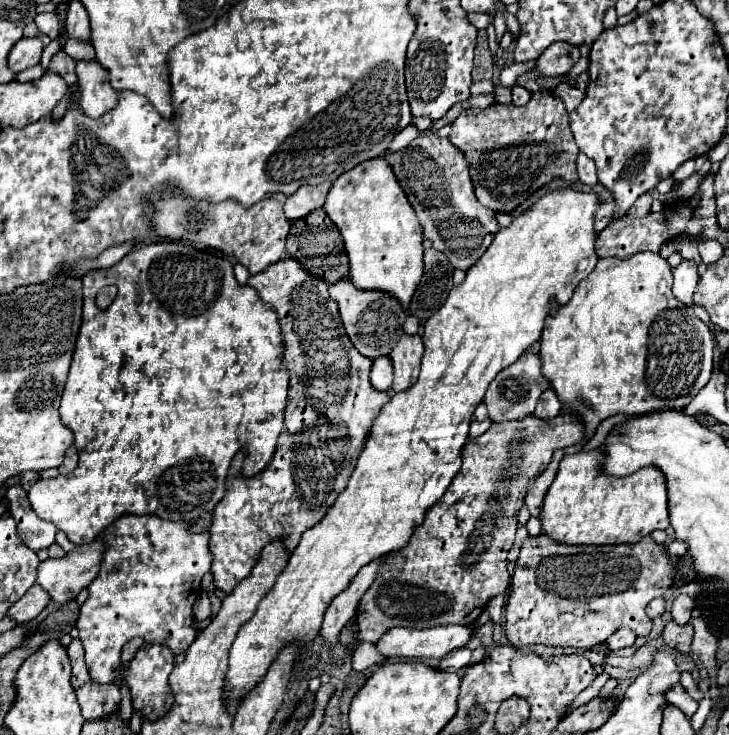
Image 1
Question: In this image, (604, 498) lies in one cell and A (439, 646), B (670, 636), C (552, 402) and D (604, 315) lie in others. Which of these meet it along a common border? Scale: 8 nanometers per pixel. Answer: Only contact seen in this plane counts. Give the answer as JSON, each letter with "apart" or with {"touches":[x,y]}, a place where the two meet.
{"A":"apart","B":"apart","C":"apart","D":{"touches":[573,453]}}

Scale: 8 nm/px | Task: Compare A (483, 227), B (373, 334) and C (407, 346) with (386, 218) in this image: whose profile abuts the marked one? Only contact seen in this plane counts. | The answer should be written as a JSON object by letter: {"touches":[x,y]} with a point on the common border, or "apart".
{"A":{"touches":[405,195]},"B":{"touches":[377,289]},"C":"apart"}

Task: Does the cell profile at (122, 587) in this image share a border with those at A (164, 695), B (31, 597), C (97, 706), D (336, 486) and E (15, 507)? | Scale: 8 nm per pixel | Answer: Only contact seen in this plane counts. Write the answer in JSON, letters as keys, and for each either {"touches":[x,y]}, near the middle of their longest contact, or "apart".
{"A":{"touches":[162,645]},"B":"apart","C":{"touches":[102,683]},"D":{"touches":[210,549]},"E":"apart"}

